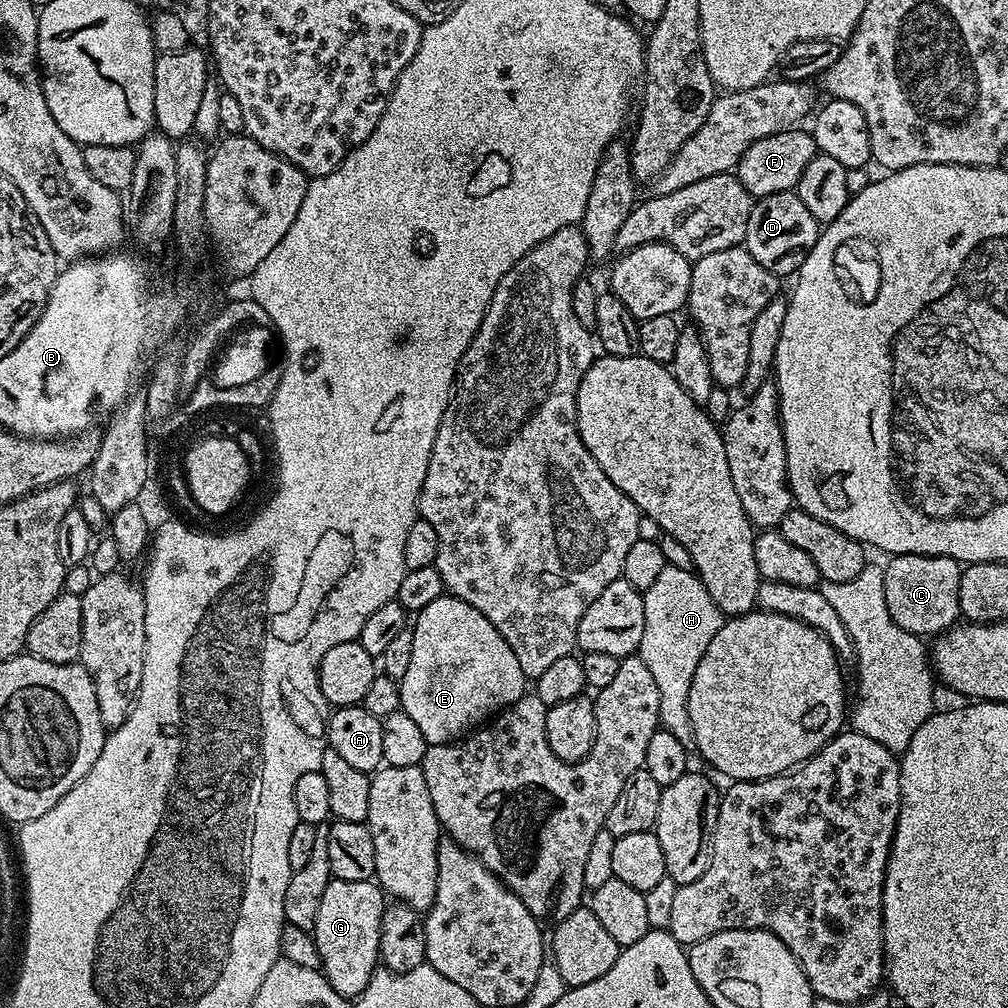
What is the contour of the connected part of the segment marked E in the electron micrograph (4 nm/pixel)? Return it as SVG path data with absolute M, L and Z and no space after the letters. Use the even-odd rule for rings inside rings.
M445 594L434 598L426 610L415 613L411 629L414 651L410 654L410 667L398 681L400 706L402 711L410 714L418 730L422 730L422 738L426 738L428 745L450 744L461 739L526 695L526 678L522 674L522 666L518 666L518 658L514 658L514 650L510 650L506 638L498 634L490 618L478 614L474 606L462 602L457 596Z

